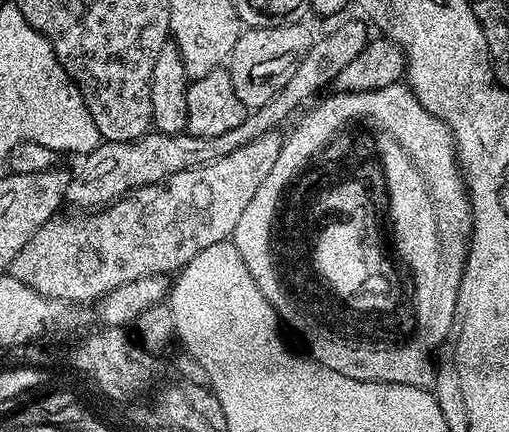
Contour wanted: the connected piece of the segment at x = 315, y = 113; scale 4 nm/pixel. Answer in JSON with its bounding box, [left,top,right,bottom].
[231,82,473,387]

